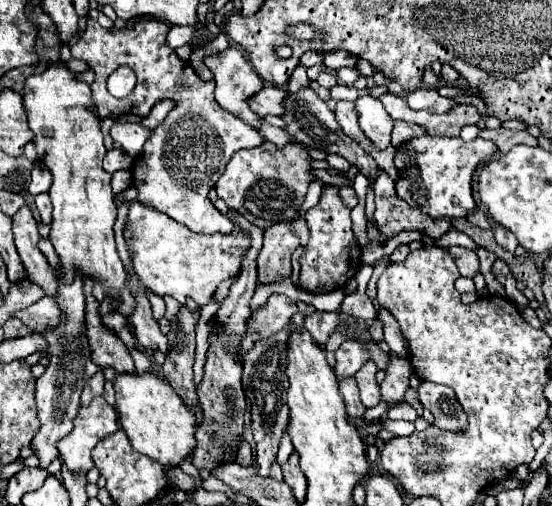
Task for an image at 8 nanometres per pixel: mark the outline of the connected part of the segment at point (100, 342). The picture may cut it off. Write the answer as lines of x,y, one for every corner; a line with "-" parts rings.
83,280
85,282
85,298
87,298
87,338
91,346
91,358
99,368
113,368
119,374
133,374
133,358
127,346
111,332
105,330
101,324
101,318
97,314
97,300
91,296
93,280

